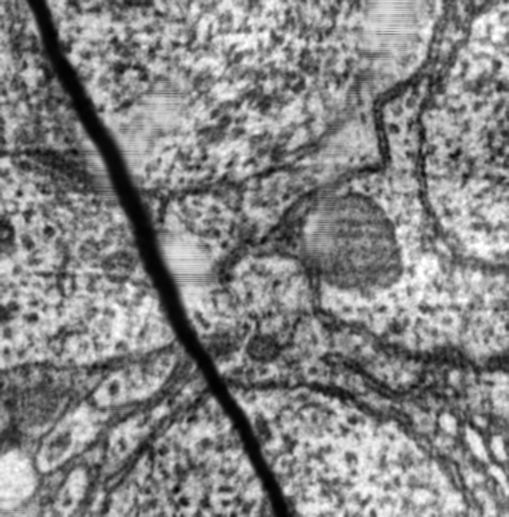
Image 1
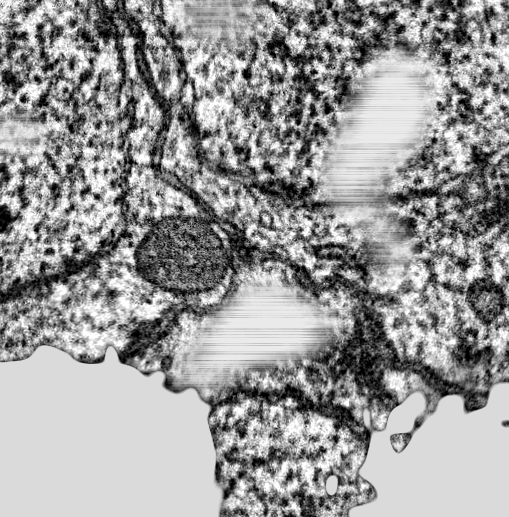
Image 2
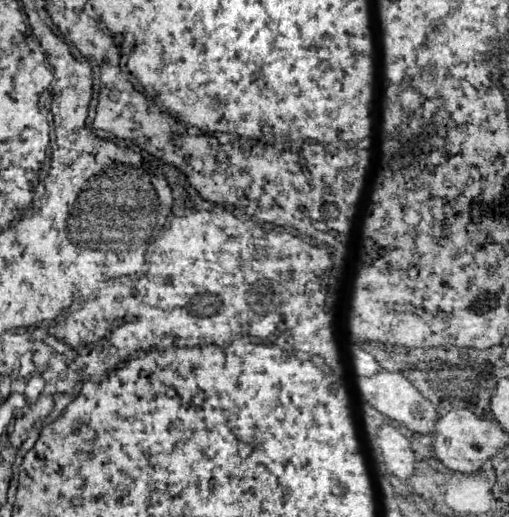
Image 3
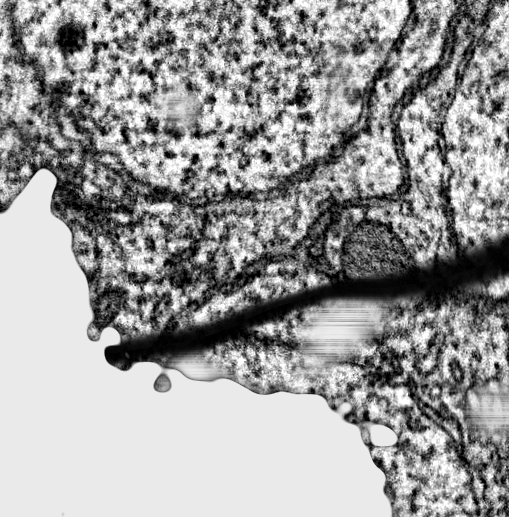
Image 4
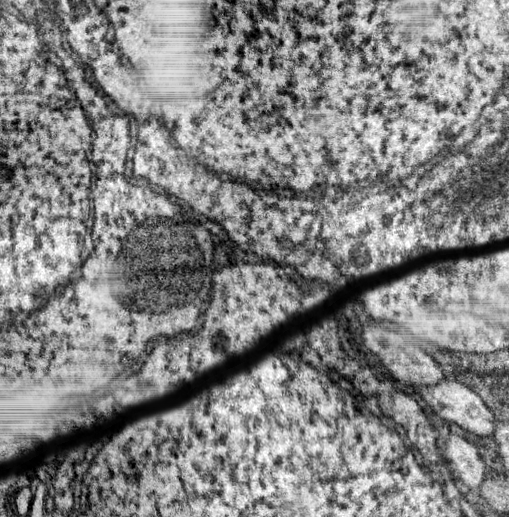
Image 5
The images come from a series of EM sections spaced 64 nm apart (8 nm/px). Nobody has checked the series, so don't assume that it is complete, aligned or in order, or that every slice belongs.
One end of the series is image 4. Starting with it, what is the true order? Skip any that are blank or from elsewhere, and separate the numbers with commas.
4, 1, 3, 5, 2

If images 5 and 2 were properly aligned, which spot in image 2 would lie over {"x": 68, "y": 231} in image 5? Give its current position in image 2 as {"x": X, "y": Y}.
{"x": 100, "y": 215}

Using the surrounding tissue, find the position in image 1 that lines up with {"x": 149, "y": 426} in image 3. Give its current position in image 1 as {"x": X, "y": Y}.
{"x": 332, "y": 464}

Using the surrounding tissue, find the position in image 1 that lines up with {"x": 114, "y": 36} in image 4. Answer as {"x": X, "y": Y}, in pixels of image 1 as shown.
{"x": 84, "y": 36}

